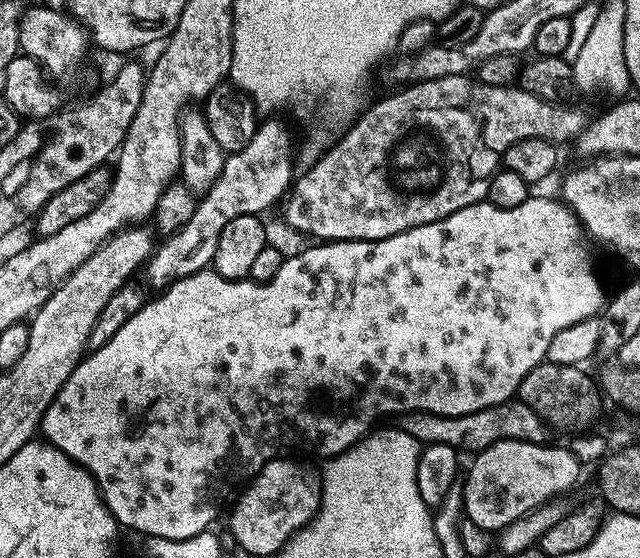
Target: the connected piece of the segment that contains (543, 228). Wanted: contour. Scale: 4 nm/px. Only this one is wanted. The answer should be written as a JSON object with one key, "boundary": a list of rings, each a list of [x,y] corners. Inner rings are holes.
{"boundary":[[[532,194],[526,202],[522,202],[522,206],[513,208],[499,208],[487,202],[471,204],[438,222],[414,226],[385,240],[333,240],[313,243],[313,248],[304,248],[297,256],[289,255],[285,258],[278,274],[274,274],[274,278],[264,284],[258,284],[251,278],[227,280],[215,270],[195,272],[168,285],[157,295],[160,296],[157,300],[149,299],[104,346],[89,351],[86,358],[81,359],[70,378],[66,378],[62,390],[58,390],[58,394],[44,412],[39,431],[47,443],[62,450],[74,463],[82,464],[88,469],[88,473],[96,479],[96,485],[100,487],[100,497],[104,499],[104,505],[121,529],[133,528],[141,537],[148,538],[148,482],[152,482],[156,476],[160,476],[160,472],[164,472],[164,468],[160,468],[160,462],[154,462],[154,458],[164,456],[164,462],[168,462],[168,458],[172,456],[170,450],[178,436],[186,438],[188,442],[194,440],[194,414],[184,410],[186,402],[192,402],[190,372],[200,370],[206,362],[212,362],[212,356],[256,356],[256,362],[260,362],[266,370],[290,370],[294,374],[300,374],[302,378],[316,380],[320,384],[338,384],[338,400],[348,404],[338,404],[336,418],[324,416],[322,420],[310,420],[306,426],[308,438],[316,446],[311,455],[316,458],[331,458],[363,440],[373,431],[372,423],[387,412],[429,412],[439,416],[461,416],[474,414],[474,410],[486,410],[486,406],[498,406],[498,402],[513,399],[519,393],[520,383],[524,381],[526,374],[530,374],[534,366],[545,363],[550,342],[554,334],[558,334],[558,330],[566,330],[566,326],[574,326],[574,322],[599,317],[605,309],[606,295],[604,296],[604,288],[600,285],[600,276],[596,273],[596,264],[592,261],[588,244],[590,245],[590,240],[584,231],[584,225],[563,199],[551,200],[548,196]]]}

